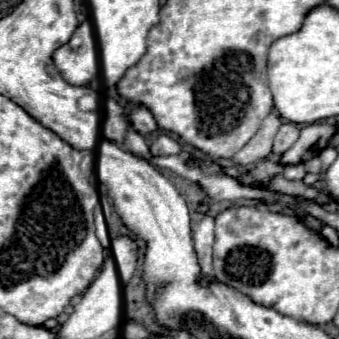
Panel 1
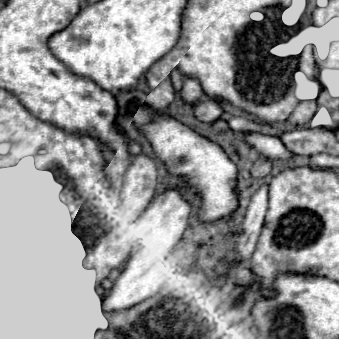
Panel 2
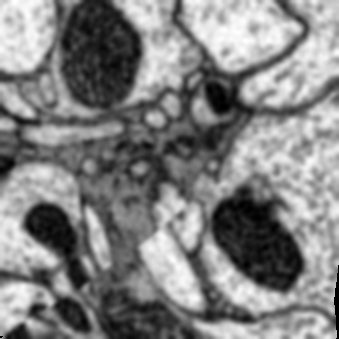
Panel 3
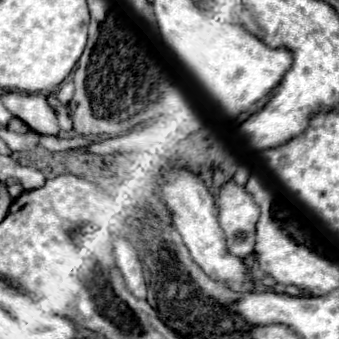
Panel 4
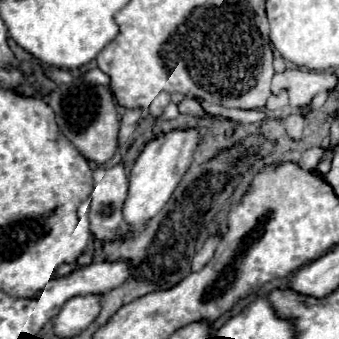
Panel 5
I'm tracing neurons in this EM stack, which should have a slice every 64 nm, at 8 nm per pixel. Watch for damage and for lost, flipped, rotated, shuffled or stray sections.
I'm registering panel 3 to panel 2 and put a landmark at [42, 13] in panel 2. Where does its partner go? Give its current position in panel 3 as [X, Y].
[309, 6]

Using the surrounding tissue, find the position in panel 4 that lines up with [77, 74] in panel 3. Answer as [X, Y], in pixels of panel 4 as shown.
[101, 85]

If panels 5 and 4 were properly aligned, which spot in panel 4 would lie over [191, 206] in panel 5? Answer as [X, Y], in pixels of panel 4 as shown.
[152, 234]

